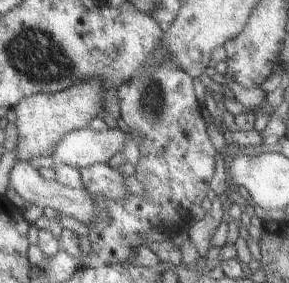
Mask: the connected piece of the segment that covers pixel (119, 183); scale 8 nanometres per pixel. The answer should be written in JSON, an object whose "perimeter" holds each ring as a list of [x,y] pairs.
{"perimeter":[[[107,163],[87,165],[77,169],[79,171],[82,187],[93,195],[103,195],[107,199],[123,199],[131,195],[126,189],[125,173],[119,173]]]}

